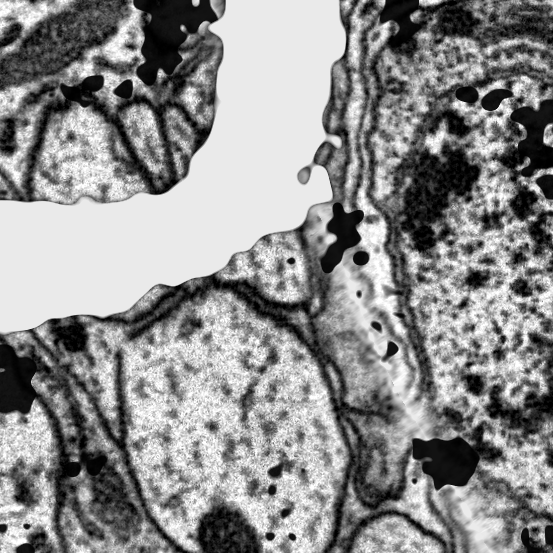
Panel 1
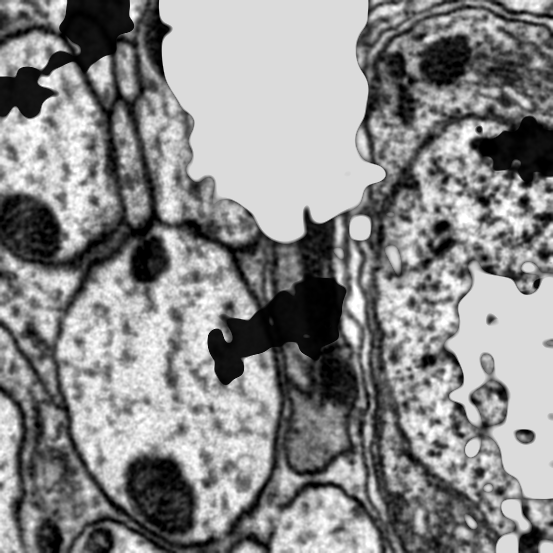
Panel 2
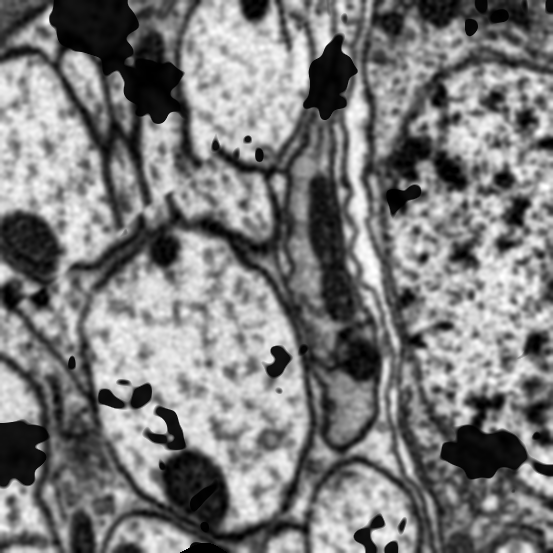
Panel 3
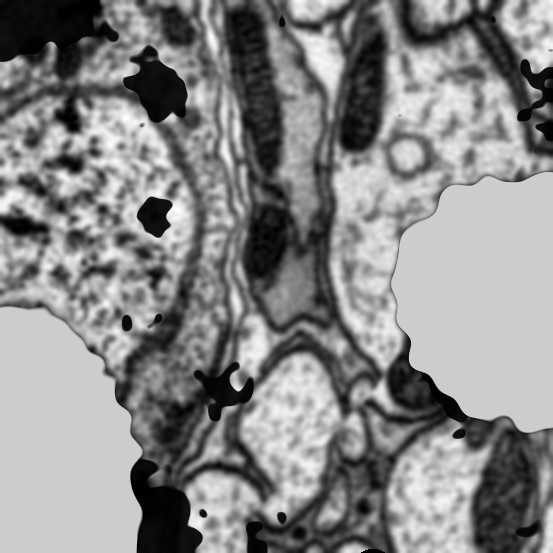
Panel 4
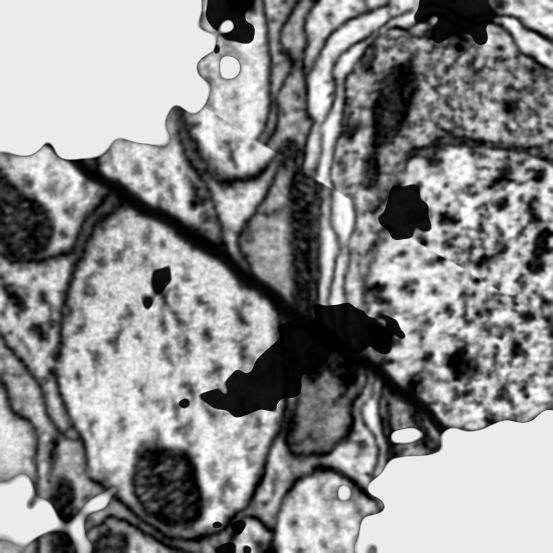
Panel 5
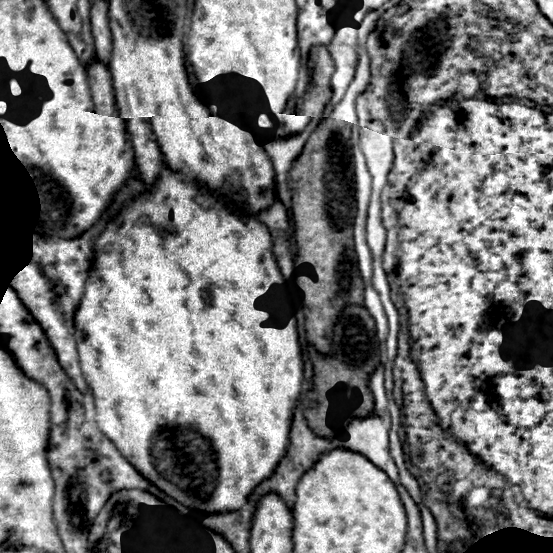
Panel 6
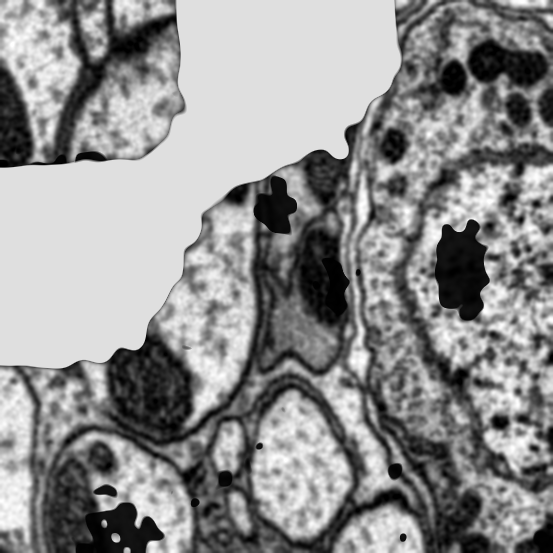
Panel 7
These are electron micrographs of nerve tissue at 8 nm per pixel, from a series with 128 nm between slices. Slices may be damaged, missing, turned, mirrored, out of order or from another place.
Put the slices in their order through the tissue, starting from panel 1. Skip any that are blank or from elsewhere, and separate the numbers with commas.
1, 3, 2, 6, 5, 4, 7

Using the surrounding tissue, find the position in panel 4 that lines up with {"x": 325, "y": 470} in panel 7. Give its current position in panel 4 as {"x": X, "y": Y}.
{"x": 273, "y": 411}

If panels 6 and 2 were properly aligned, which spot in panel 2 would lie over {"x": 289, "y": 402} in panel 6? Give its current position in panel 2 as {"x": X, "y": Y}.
{"x": 262, "y": 420}

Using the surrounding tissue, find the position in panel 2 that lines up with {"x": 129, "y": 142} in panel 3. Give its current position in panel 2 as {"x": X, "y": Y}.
{"x": 143, "y": 151}

